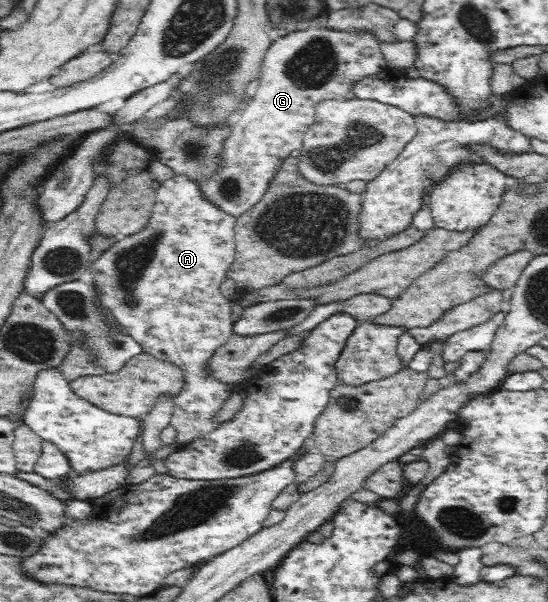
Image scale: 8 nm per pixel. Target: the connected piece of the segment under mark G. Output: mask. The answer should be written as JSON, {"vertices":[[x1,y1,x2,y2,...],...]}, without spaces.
{"vertices":[[309,28,305,31,290,32,271,42,266,50,258,85,252,94,252,101,244,105,240,120,228,129,222,143,220,155,216,158,218,167,196,181,200,194,225,214,237,218,256,205,270,181,278,172,282,157,288,157,294,149,302,147,302,135,315,121,314,105,328,99,353,97,351,83,366,75,377,75,386,70,384,56,378,47,379,40,374,32,350,32,340,30]]}

